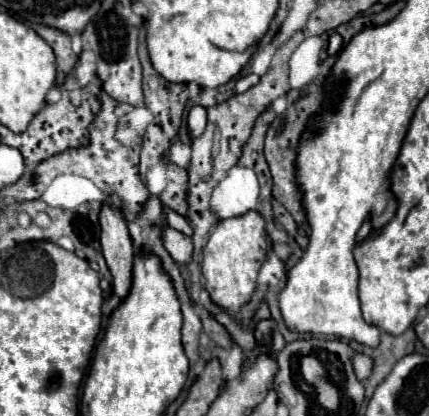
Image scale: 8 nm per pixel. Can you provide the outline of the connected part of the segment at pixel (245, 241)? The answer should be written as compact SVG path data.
M257 211L245 213L243 217L221 219L211 229L209 239L203 247L201 275L205 281L205 289L217 307L227 313L241 311L241 307L251 299L255 291L257 273L267 257L267 247L269 243L265 233L265 221Z

